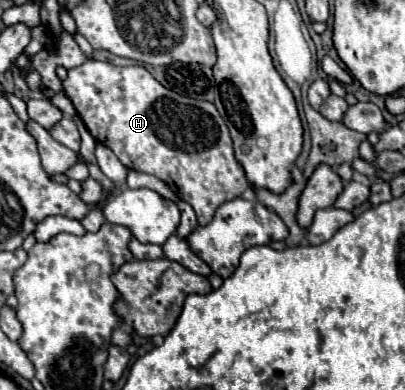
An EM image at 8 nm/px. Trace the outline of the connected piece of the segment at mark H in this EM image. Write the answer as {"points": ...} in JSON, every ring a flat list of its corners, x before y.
{"points":[[88,60,82,66,68,70,68,76,62,84,94,140,112,148,126,168,152,174,166,182,180,200,194,208,200,226,212,220,214,210,222,202,242,196,242,192,250,186,240,162,234,156,228,126,212,102,194,100,164,88,142,66,114,66,100,60]]}

